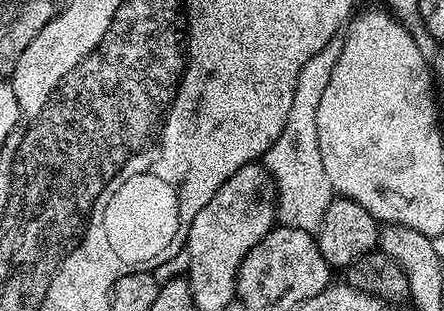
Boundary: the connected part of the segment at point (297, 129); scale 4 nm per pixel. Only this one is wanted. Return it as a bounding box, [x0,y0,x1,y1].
[263,38,342,232]

